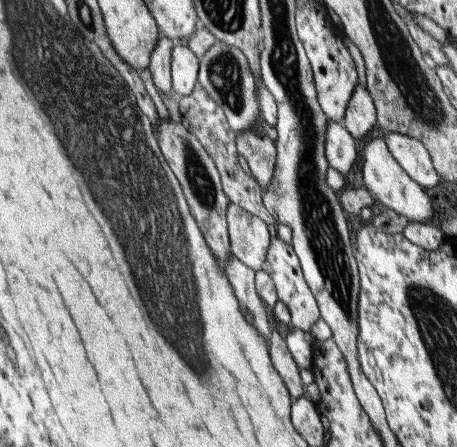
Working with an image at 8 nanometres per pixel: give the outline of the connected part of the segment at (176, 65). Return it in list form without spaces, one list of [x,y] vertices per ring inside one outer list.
[[[175,44],[171,50],[171,92],[177,98],[185,98],[193,92],[193,86],[197,82],[197,58],[187,46]]]

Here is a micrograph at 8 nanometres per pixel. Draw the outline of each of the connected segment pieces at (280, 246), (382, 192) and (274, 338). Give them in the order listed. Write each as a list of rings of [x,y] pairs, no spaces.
[[[277,236],[271,238],[269,244],[271,246],[267,248],[267,254],[265,254],[265,260],[263,260],[263,272],[273,282],[277,300],[281,300],[287,306],[287,310],[289,310],[289,328],[295,328],[295,330],[301,330],[301,332],[309,332],[311,326],[319,320],[319,306],[317,306],[315,298],[311,296],[311,292],[307,288],[307,282],[301,276],[301,270],[299,270],[299,264],[297,264],[297,256],[295,256],[293,248],[289,244],[281,242]]]
[[[375,136],[371,138],[371,142],[367,142],[363,146],[363,164],[361,164],[361,182],[365,186],[367,192],[371,192],[371,196],[375,198],[375,202],[383,208],[393,210],[397,216],[403,216],[405,220],[411,222],[419,222],[423,224],[425,220],[431,218],[431,200],[427,198],[425,190],[421,190],[421,186],[417,182],[413,182],[405,170],[393,160],[383,136]]]
[[[271,330],[271,338],[269,338],[269,358],[271,358],[273,368],[283,378],[287,392],[289,392],[289,398],[297,400],[297,398],[307,396],[305,386],[301,384],[299,374],[297,374],[297,364],[295,364],[293,356],[289,354],[285,340],[275,330]]]

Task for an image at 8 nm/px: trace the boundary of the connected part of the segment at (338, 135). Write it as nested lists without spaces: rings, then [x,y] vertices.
[[[337,122],[327,124],[325,158],[329,162],[329,168],[335,168],[341,174],[345,174],[355,160],[353,136],[345,130],[345,126],[341,122],[339,124]]]

